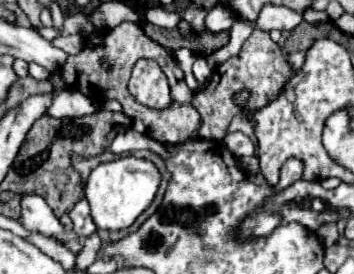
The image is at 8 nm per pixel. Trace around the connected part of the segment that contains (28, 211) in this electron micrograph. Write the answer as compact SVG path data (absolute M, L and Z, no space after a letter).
M22 193L20 195L20 207L22 207L22 217L20 223L28 231L38 231L46 237L54 237L62 245L66 245L72 253L80 251L80 239L74 231L66 231L58 217L52 213L48 203L36 195L36 193Z

